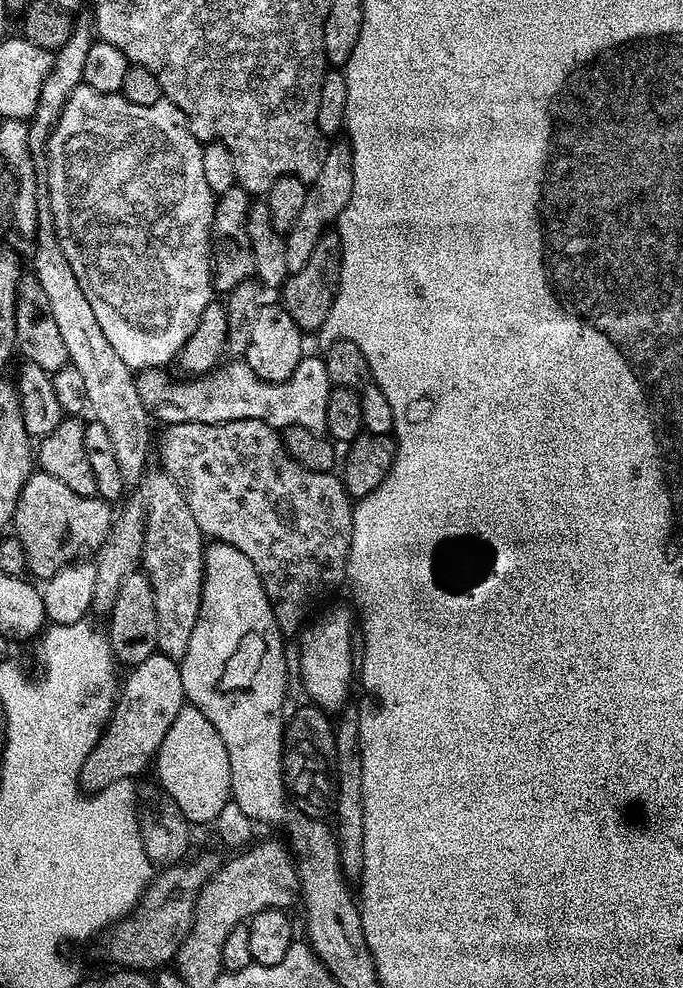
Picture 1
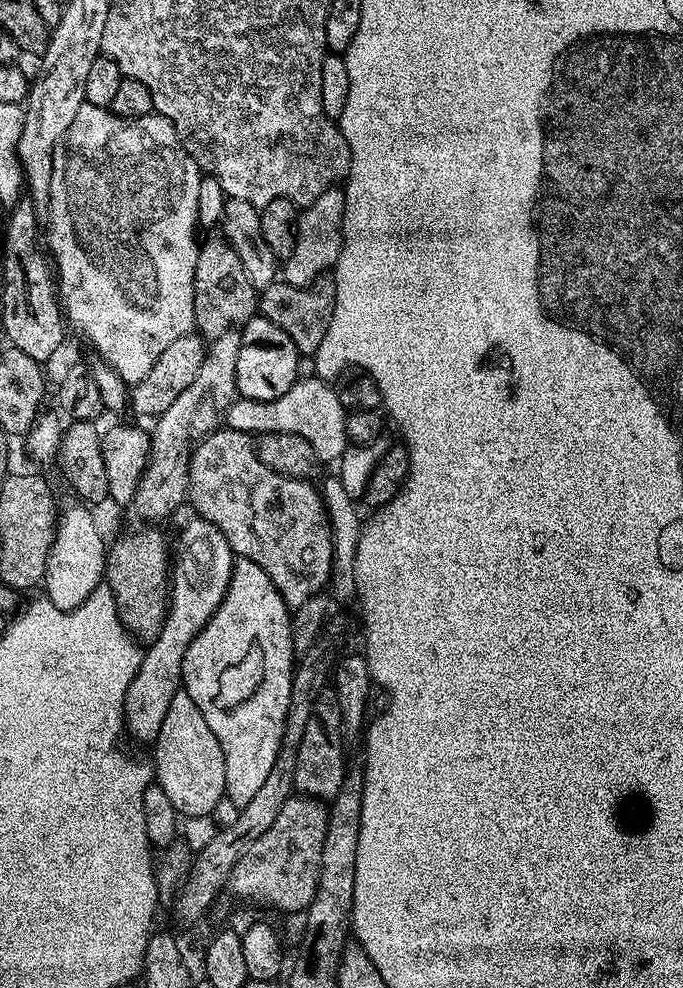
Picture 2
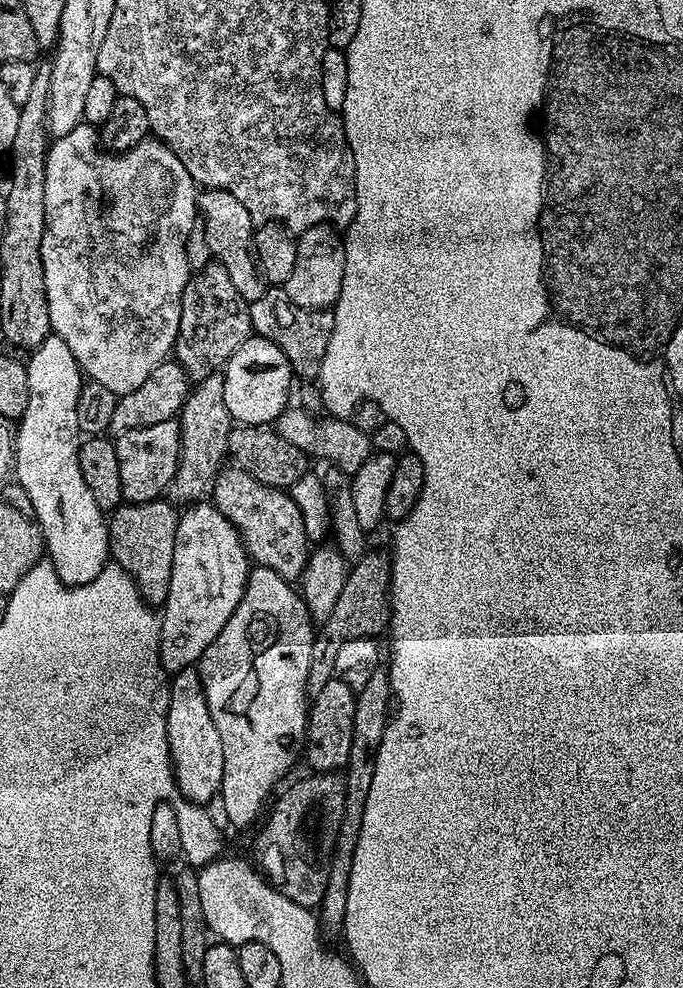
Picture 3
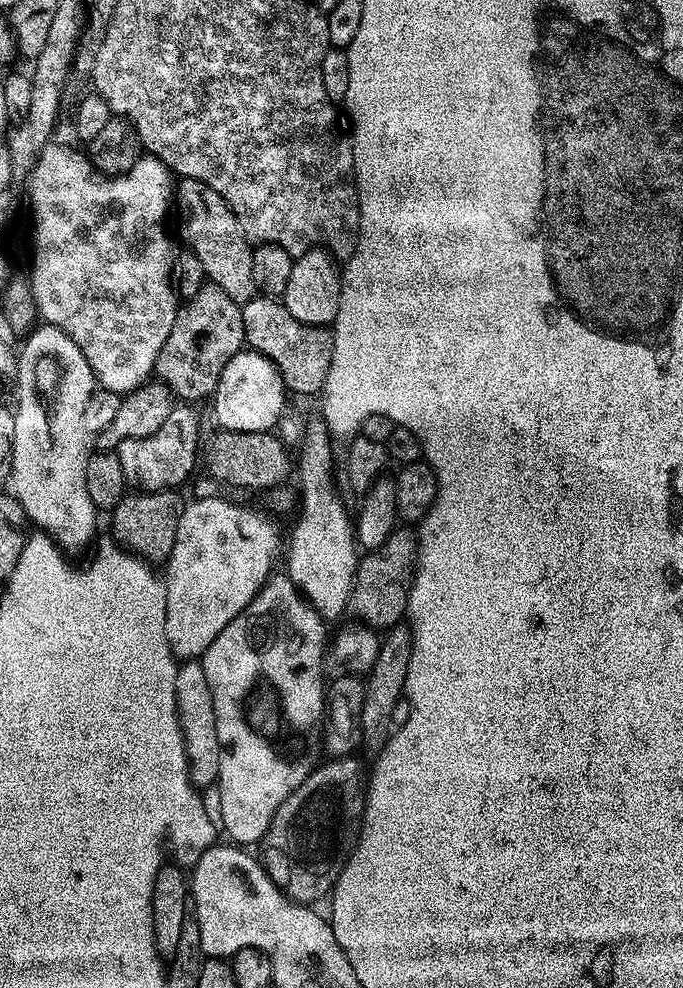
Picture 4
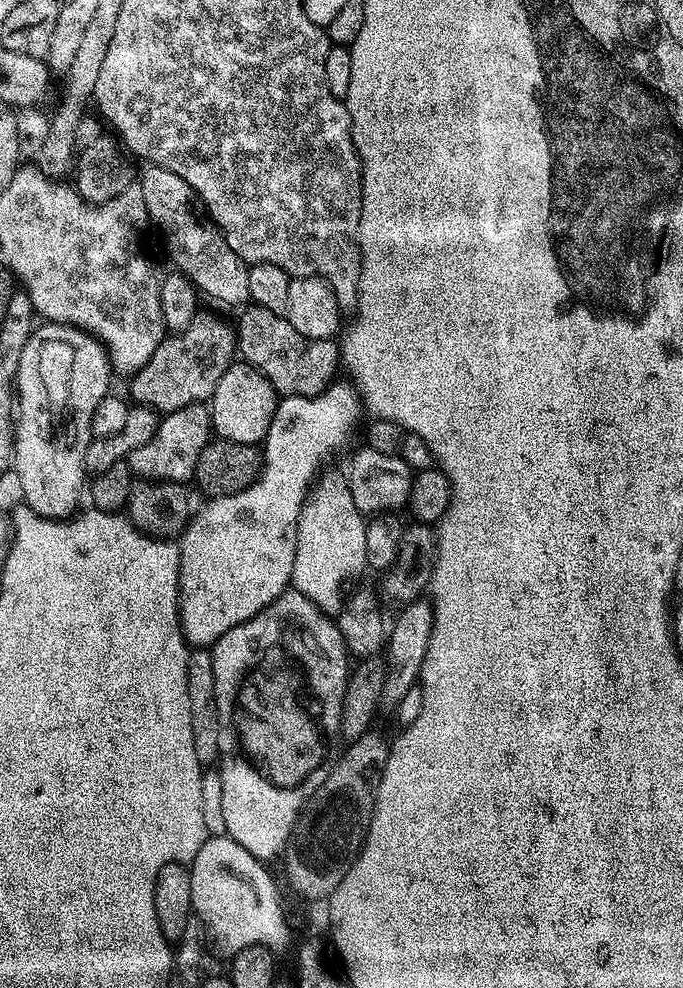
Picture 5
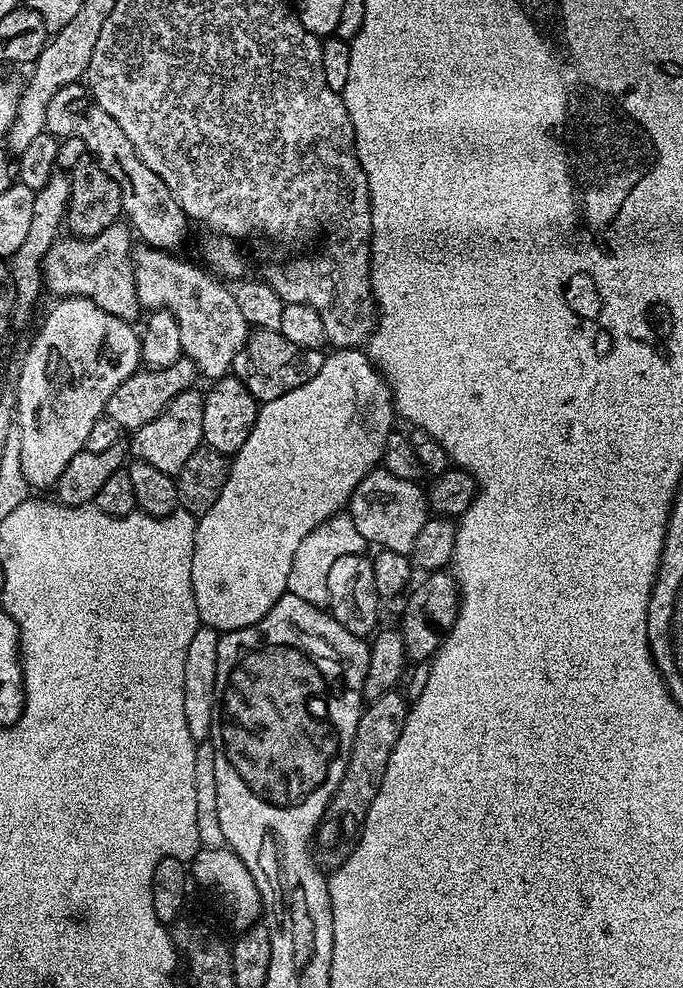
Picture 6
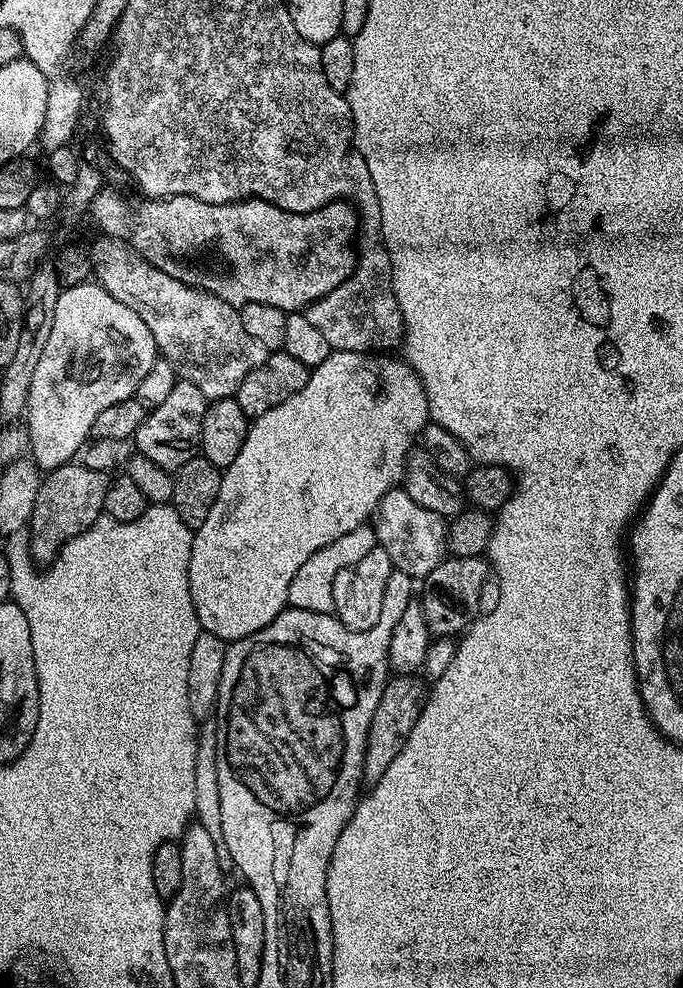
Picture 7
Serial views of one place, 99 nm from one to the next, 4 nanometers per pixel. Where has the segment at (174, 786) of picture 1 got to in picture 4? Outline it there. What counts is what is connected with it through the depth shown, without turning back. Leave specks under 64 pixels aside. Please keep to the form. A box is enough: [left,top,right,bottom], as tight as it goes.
[175,658,221,788]

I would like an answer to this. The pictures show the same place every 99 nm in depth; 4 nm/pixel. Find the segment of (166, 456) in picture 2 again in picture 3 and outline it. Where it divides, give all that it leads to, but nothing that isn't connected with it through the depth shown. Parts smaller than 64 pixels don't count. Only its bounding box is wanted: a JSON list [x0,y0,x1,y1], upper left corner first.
[167,375,234,506]

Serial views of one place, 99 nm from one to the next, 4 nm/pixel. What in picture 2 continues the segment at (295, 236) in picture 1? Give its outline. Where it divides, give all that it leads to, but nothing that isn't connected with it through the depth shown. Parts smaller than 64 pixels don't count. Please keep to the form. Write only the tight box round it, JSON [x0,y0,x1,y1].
[282,186,344,288]

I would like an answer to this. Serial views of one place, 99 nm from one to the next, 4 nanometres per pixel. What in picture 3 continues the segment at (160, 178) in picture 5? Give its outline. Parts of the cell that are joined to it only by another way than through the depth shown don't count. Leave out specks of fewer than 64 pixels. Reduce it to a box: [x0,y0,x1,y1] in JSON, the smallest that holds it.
[198,187,266,302]

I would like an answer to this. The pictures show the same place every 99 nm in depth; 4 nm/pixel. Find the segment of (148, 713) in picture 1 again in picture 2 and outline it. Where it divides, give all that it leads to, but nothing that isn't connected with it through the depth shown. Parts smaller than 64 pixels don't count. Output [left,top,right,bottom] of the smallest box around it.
[124,518,234,746]

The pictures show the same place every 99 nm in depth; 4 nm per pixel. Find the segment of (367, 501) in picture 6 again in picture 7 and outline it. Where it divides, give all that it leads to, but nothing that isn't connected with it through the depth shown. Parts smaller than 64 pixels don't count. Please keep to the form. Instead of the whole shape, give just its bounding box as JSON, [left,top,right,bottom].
[370,486,446,578]

